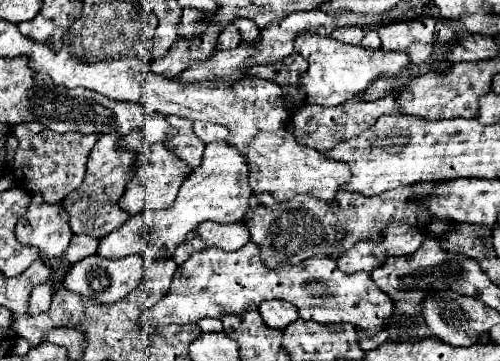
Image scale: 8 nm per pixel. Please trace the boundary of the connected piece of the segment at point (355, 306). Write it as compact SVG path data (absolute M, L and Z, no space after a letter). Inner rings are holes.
M249 241L237 251L223 251L219 247L207 247L193 253L183 265L177 267L169 291L143 313L143 325L159 327L167 323L187 325L199 319L223 315L243 315L249 305L259 305L265 299L283 299L295 303L299 317L303 321L315 323L351 323L369 333L377 333L393 311L389 295L383 295L375 287L373 279L365 271L347 275L337 269L335 259L327 255L315 255L297 265L281 265L269 269L261 261L261 249L257 243Z

